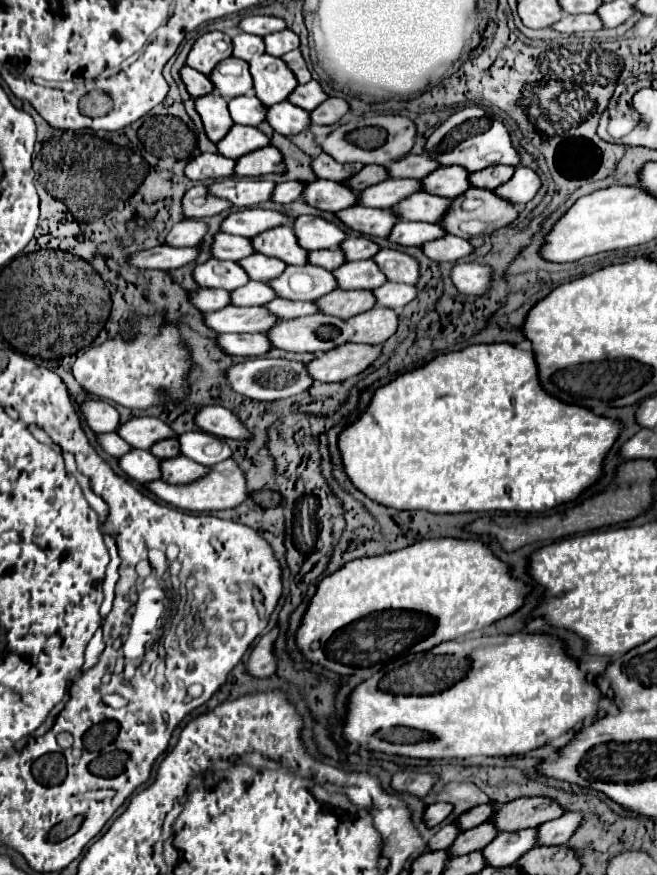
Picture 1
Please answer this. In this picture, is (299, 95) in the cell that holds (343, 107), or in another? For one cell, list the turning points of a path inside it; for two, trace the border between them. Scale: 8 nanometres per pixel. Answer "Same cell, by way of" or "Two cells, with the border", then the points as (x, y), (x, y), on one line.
Two cells, with the border (310, 113), (330, 97)

